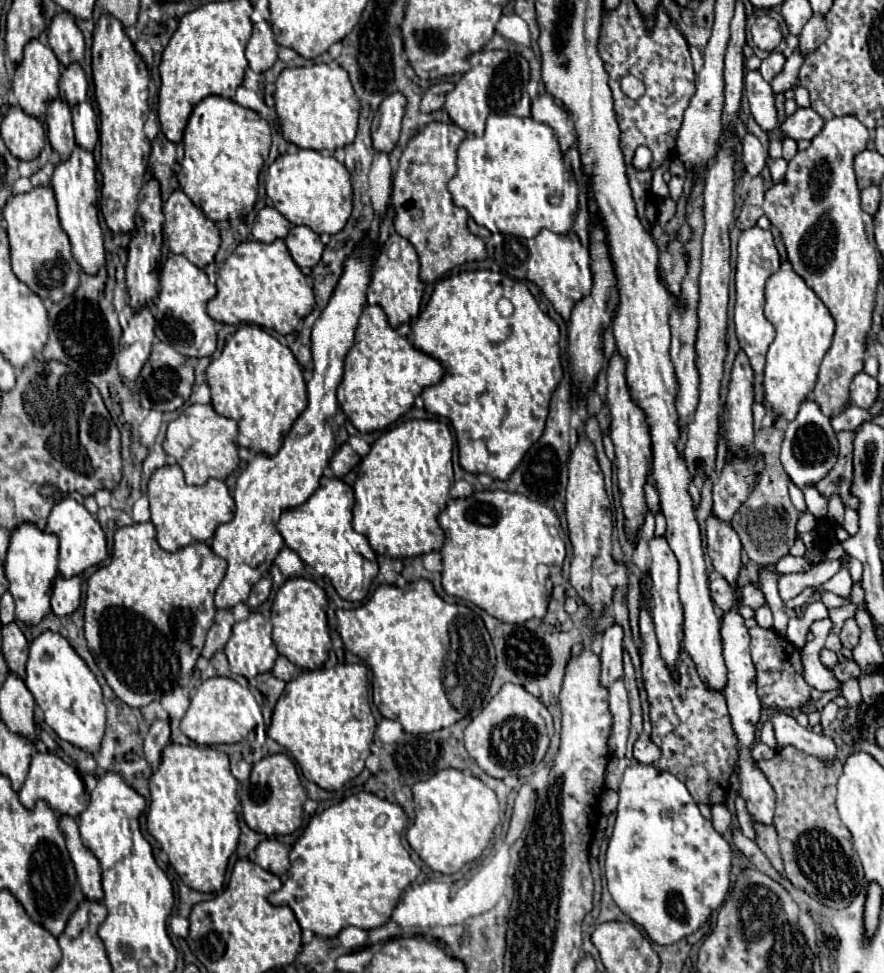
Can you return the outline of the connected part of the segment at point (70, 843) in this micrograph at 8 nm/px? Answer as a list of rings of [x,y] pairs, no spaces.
[[[59,816],[59,828],[67,840],[67,850],[71,854],[71,860],[75,864],[77,870],[77,880],[83,888],[83,894],[87,898],[97,898],[99,902],[103,902],[103,894],[101,894],[101,866],[97,856],[83,844],[79,828],[77,828],[77,820],[73,816]]]

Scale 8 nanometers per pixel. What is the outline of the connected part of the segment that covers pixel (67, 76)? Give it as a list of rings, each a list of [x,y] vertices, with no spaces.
[[[73,62],[61,70],[59,96],[65,98],[65,102],[69,102],[69,106],[83,102],[87,98],[87,88],[89,88],[89,84],[87,84],[87,76],[85,76],[81,64]]]

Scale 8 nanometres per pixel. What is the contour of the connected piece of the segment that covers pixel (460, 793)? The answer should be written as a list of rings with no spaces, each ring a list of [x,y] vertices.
[[[445,768],[433,778],[413,784],[413,802],[415,822],[407,830],[407,842],[431,870],[443,874],[453,874],[479,858],[499,822],[495,792],[479,778],[455,768]]]

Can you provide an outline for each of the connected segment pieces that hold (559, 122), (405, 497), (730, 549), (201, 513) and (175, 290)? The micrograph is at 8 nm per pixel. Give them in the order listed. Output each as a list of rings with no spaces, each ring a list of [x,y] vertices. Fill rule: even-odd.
[[[541,94],[531,104],[531,118],[539,120],[553,128],[555,138],[559,140],[561,152],[567,152],[575,142],[575,128],[569,112],[557,104],[557,100],[549,94]]]
[[[407,420],[395,428],[389,428],[373,444],[367,456],[363,456],[355,480],[355,506],[353,506],[353,530],[367,536],[371,548],[377,554],[391,558],[411,558],[427,552],[439,552],[443,546],[443,530],[437,524],[439,512],[449,500],[449,488],[453,484],[453,436],[445,422],[439,420]]]
[[[715,514],[707,518],[707,552],[713,568],[735,586],[741,568],[741,540],[731,522],[719,520]]]
[[[167,464],[153,472],[147,484],[147,496],[151,504],[151,522],[157,530],[157,542],[167,552],[175,552],[191,542],[207,542],[213,538],[217,526],[229,522],[235,512],[235,502],[223,480],[211,478],[203,486],[187,486],[183,470],[177,464]]]
[[[171,256],[163,270],[161,270],[161,288],[159,288],[159,296],[155,298],[155,320],[157,320],[157,336],[159,340],[163,340],[165,344],[173,346],[179,354],[185,354],[189,358],[203,358],[203,356],[211,356],[215,352],[215,342],[217,342],[217,334],[215,334],[215,322],[209,318],[207,314],[207,302],[211,298],[215,298],[217,288],[207,277],[207,274],[193,266],[185,256]]]

